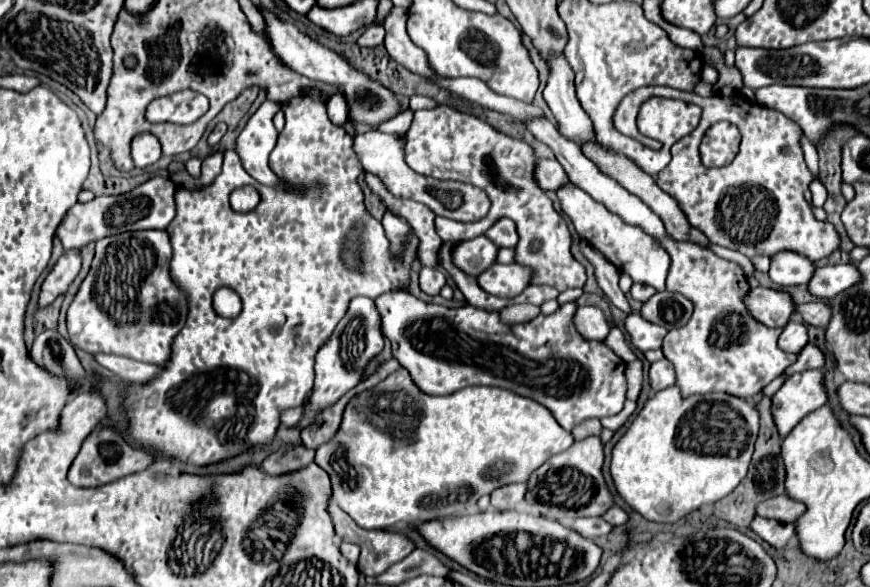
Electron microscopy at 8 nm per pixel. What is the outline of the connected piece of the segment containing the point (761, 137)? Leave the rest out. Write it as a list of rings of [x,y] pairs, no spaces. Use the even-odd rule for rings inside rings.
[[[647,86],[621,100],[615,112],[615,126],[625,136],[635,138],[649,148],[661,148],[661,142],[643,136],[635,124],[635,118],[639,106],[651,96],[677,98],[703,108],[699,126],[671,146],[673,158],[669,166],[655,178],[657,186],[677,200],[691,226],[699,228],[713,244],[741,252],[745,256],[773,256],[777,252],[789,250],[809,260],[819,260],[837,250],[839,236],[835,228],[827,222],[819,222],[803,196],[813,176],[807,170],[803,158],[803,130],[799,124],[791,122],[779,110],[747,100],[741,92],[733,92],[731,96],[711,94],[709,98],[701,98],[695,92],[679,92],[667,86]],[[719,120],[727,120],[739,128],[741,148],[731,164],[723,168],[707,168],[699,160],[699,140],[703,140],[703,132],[707,132],[707,128]],[[783,146],[789,148],[787,154],[781,152]]]

